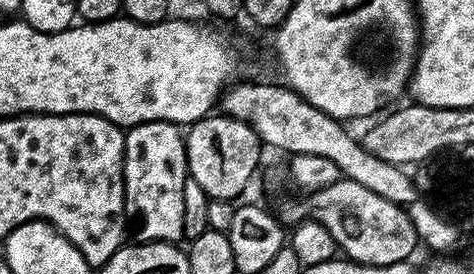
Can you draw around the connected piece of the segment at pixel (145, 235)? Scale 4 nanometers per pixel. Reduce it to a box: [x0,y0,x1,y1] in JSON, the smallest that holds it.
[124,123,190,245]

